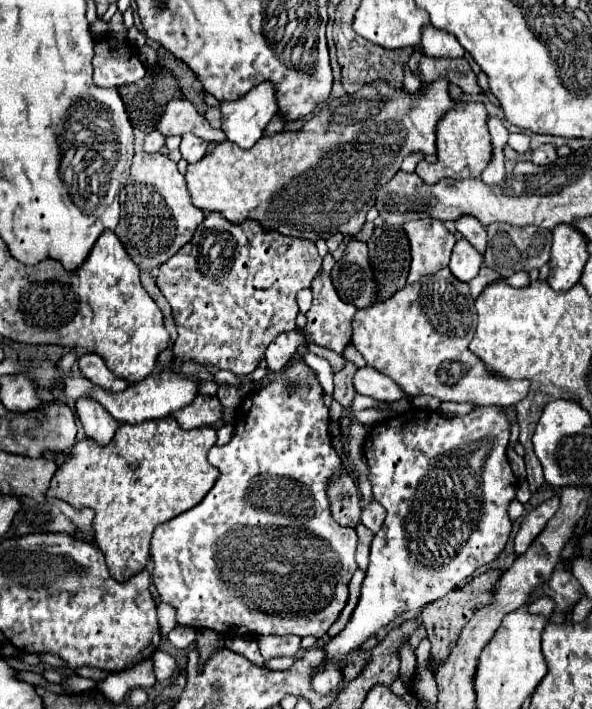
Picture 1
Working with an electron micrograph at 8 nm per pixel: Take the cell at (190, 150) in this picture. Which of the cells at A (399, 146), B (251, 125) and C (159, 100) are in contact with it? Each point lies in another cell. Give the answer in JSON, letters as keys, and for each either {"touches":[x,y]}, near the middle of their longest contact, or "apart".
{"A":{"touches":[199,160]},"B":"apart","C":"apart"}

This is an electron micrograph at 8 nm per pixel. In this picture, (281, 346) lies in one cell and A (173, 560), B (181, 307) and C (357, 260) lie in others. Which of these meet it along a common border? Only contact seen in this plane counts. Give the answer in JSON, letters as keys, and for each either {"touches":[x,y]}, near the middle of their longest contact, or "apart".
{"A":{"touches":[283,368]},"B":{"touches":[275,338]},"C":"apart"}

